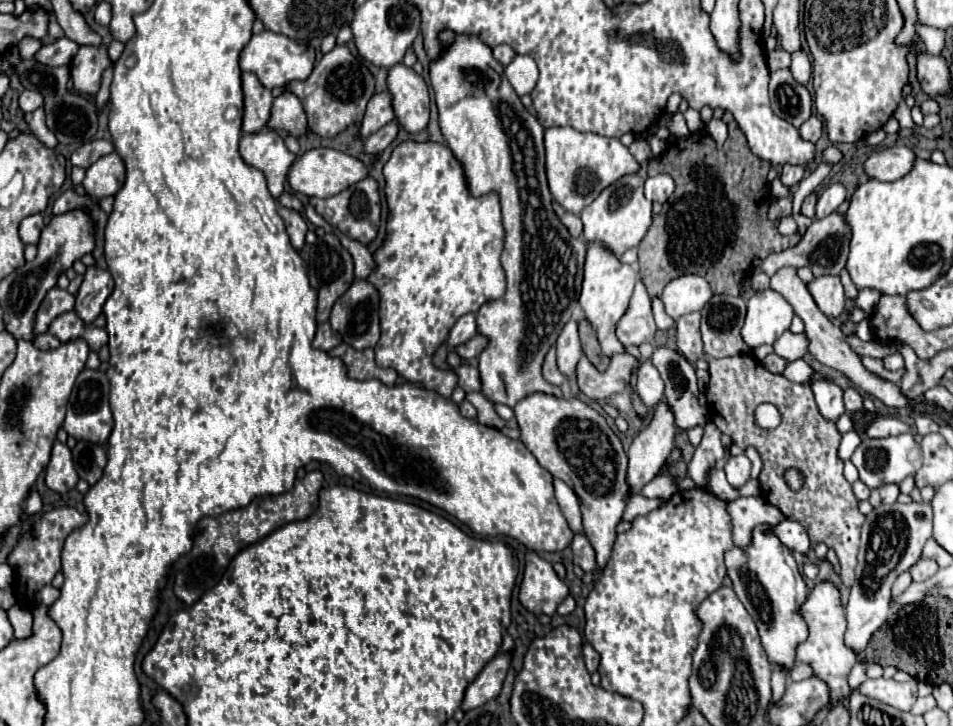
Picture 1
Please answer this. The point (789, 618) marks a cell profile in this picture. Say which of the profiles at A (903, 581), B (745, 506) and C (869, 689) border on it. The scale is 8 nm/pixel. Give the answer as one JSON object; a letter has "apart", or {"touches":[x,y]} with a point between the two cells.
{"A":"apart","B":{"touches":[752,535]},"C":"apart"}

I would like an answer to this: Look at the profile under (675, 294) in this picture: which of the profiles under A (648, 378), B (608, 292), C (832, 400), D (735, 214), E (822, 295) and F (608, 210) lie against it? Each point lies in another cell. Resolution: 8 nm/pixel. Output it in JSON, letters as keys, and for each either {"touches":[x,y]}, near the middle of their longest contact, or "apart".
{"A":"apart","B":"apart","C":"apart","D":{"touches":[687,274]},"E":"apart","F":"apart"}

